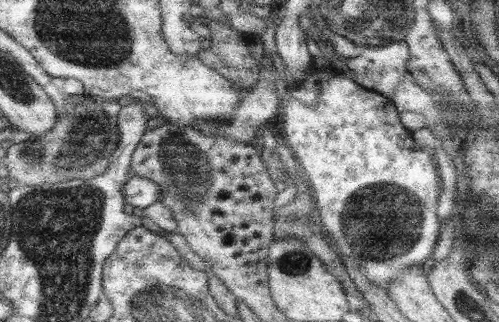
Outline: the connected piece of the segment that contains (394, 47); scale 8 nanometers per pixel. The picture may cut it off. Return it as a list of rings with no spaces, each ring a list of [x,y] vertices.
[[[405,41],[377,48],[362,48],[357,57],[347,60],[347,66],[357,74],[372,78],[375,82],[372,90],[391,99],[397,85],[407,75],[405,64],[409,55]]]

